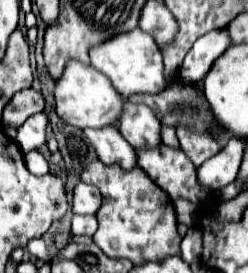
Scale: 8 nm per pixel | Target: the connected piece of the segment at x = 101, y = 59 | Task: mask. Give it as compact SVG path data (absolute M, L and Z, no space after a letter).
M139 28L117 34L117 36L105 40L103 44L93 46L89 50L89 58L91 58L91 64L111 80L113 88L123 98L127 98L135 92L157 94L165 88L165 76L161 72L161 50L159 50L157 42L153 40L153 36L149 36L147 32L143 32Z

